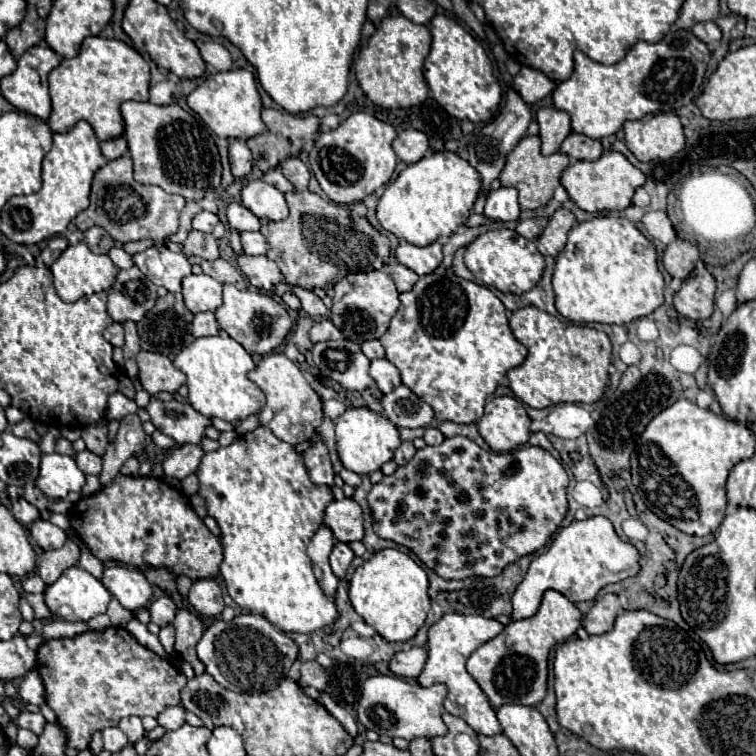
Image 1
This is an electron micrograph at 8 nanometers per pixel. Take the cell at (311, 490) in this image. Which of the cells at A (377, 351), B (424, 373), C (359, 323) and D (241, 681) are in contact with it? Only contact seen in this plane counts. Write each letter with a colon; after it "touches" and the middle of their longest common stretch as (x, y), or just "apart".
A: apart
B: apart
C: apart
D: touches (268, 620)

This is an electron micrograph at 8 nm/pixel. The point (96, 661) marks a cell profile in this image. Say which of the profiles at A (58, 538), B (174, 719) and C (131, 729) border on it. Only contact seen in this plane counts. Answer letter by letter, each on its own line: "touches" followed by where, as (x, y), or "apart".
A: apart
B: touches (165, 708)
C: touches (128, 716)

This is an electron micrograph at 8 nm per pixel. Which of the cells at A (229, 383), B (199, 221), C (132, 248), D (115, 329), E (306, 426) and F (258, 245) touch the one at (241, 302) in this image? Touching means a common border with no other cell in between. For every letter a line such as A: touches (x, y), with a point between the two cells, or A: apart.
A: touches (240, 344)
B: apart
C: apart
D: apart
E: touches (271, 351)
F: apart

